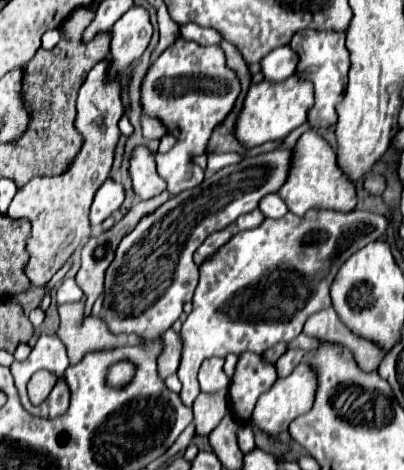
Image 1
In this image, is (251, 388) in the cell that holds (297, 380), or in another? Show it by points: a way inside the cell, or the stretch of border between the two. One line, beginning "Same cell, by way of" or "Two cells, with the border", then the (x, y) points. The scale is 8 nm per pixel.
Two cells, with the border (250, 423), (252, 413), (255, 409), (259, 396), (262, 393), (267, 392), (267, 390), (270, 390), (271, 386), (273, 386), (273, 384), (278, 379)

